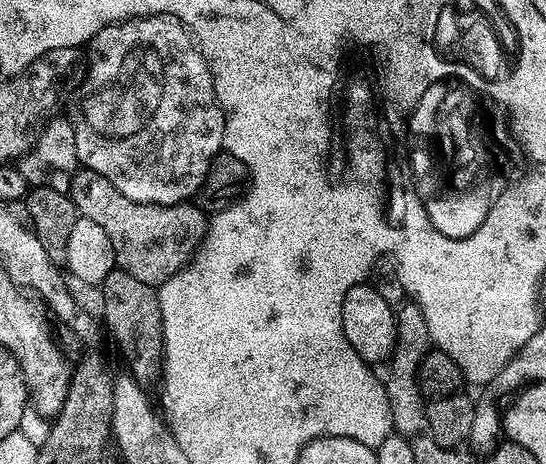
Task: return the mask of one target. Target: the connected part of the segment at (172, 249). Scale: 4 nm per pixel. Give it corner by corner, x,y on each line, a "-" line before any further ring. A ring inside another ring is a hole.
86,168
80,169
74,175
73,197
75,206
82,217
94,220
97,224
101,224
101,228
105,228
105,232
113,244
116,267
129,272
129,276
137,276
137,280
156,288
162,286
165,280
169,280
180,268
186,266
195,251
199,249
200,242
207,237
208,215
206,213
203,215
194,206
196,204
194,201
178,202
172,206
134,202
129,200
129,196
125,196
125,192
117,192
117,188
113,188
113,184
109,184
109,180
105,180
105,176

